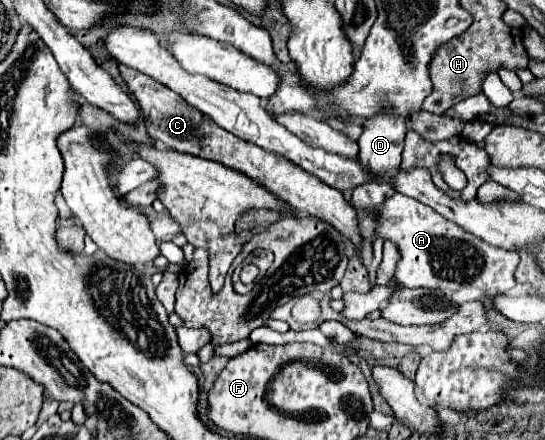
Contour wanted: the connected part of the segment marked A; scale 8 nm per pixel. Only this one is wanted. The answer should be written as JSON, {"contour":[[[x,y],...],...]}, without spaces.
{"contour":[[[396,192],[380,206],[380,236],[400,246],[400,262],[396,268],[396,282],[404,288],[432,288],[432,290],[462,290],[464,286],[480,288],[484,294],[506,294],[516,286],[514,272],[520,262],[516,252],[500,250],[484,240],[468,234],[442,214],[424,206],[420,200]]]}

